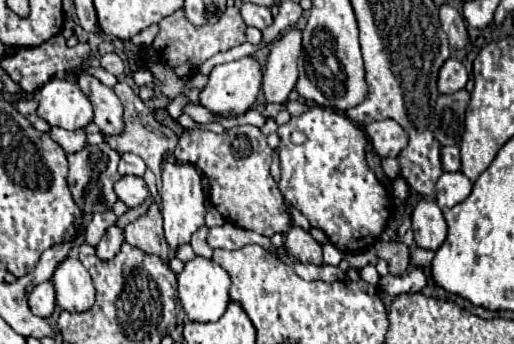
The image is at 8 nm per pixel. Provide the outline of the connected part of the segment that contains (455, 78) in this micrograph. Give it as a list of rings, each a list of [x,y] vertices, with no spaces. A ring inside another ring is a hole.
[[[448,59],[442,67],[440,67],[440,75],[438,75],[438,91],[440,93],[456,93],[460,89],[464,89],[468,81],[468,73],[464,69],[464,65],[458,59]]]

